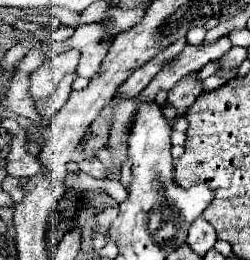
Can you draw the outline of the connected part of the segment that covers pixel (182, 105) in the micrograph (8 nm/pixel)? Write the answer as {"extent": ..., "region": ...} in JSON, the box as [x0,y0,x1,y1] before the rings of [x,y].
{"extent":[167,73,203,117],"region":[[[197,73],[187,75],[187,79],[181,79],[171,91],[167,105],[173,105],[179,111],[179,117],[185,115],[185,111],[191,107],[191,103],[203,93],[203,79],[197,77]]]}

